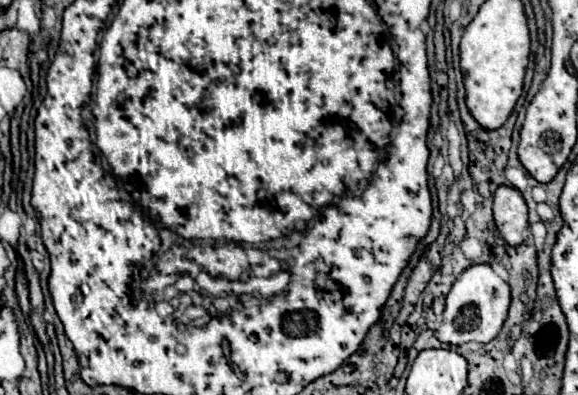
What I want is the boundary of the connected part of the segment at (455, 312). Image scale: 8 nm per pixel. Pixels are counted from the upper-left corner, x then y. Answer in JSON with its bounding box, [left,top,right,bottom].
[434,264,510,346]

